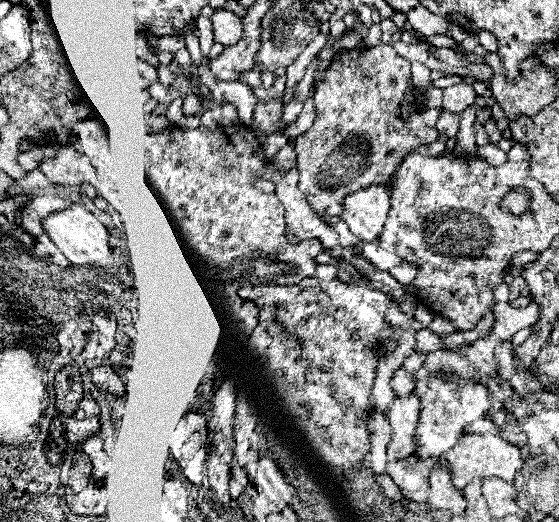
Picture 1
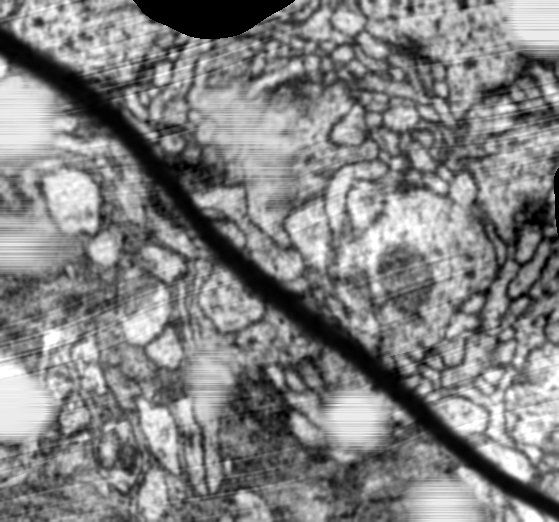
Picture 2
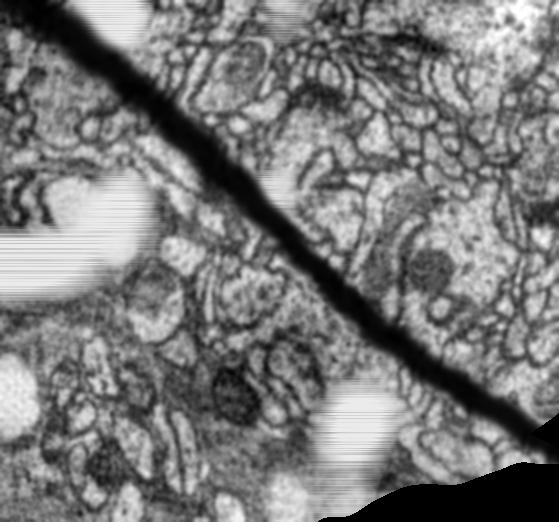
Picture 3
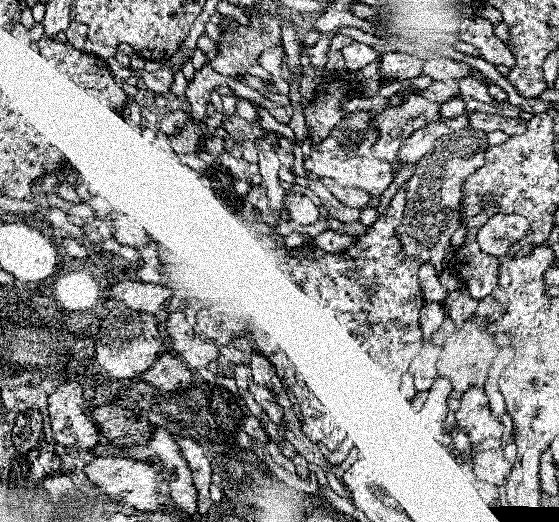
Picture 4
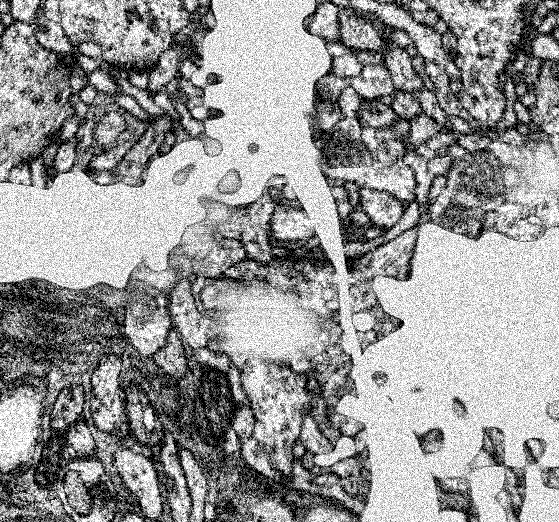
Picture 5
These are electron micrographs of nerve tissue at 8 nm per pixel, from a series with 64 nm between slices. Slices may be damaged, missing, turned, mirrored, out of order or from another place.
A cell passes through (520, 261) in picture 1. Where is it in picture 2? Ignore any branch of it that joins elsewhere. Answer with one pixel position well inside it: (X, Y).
(475, 305)

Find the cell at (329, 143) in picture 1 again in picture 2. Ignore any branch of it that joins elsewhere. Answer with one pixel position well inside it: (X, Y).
(297, 120)

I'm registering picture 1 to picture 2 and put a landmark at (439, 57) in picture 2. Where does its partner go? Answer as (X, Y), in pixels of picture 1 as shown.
(486, 23)

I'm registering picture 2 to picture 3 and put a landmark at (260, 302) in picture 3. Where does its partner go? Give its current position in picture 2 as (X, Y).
(238, 304)

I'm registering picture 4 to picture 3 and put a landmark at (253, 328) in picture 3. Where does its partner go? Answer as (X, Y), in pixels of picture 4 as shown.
(239, 356)

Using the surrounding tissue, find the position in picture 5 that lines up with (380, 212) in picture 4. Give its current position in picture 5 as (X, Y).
(400, 229)

